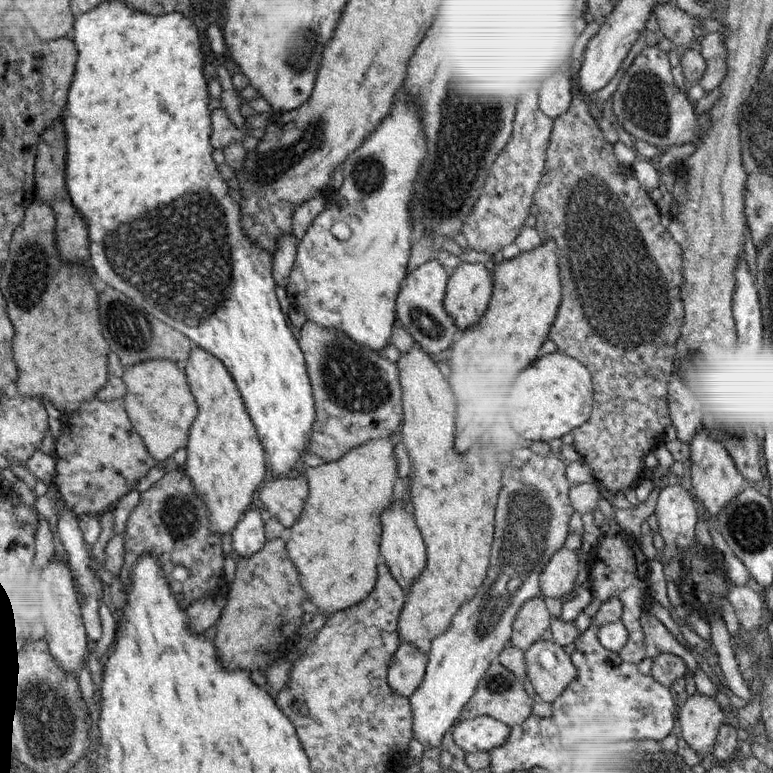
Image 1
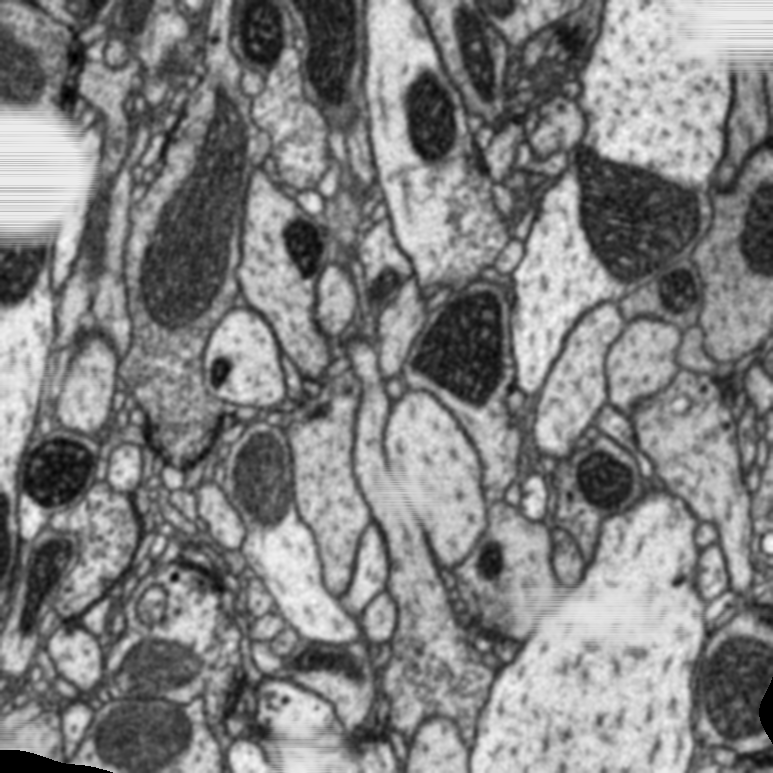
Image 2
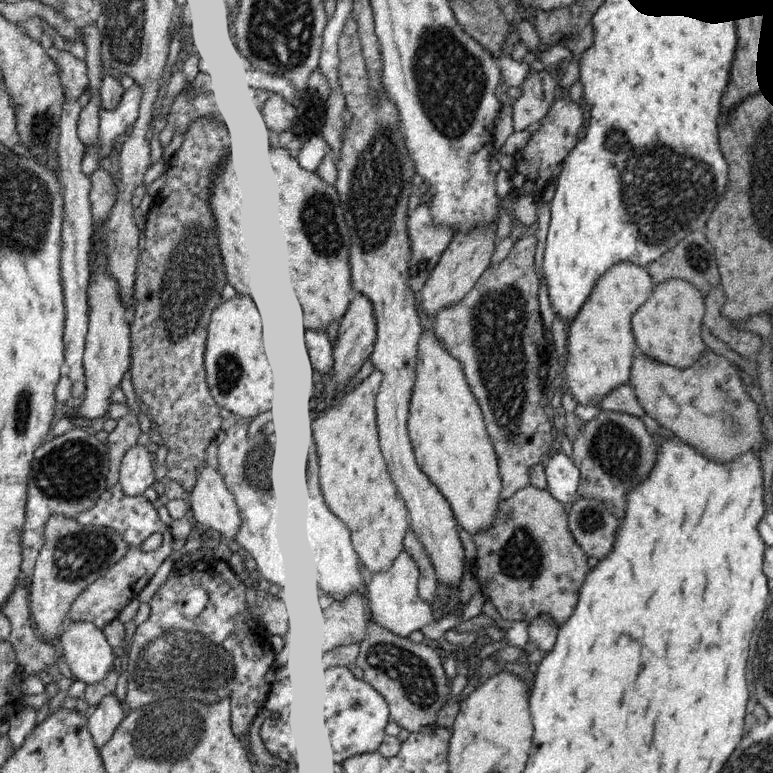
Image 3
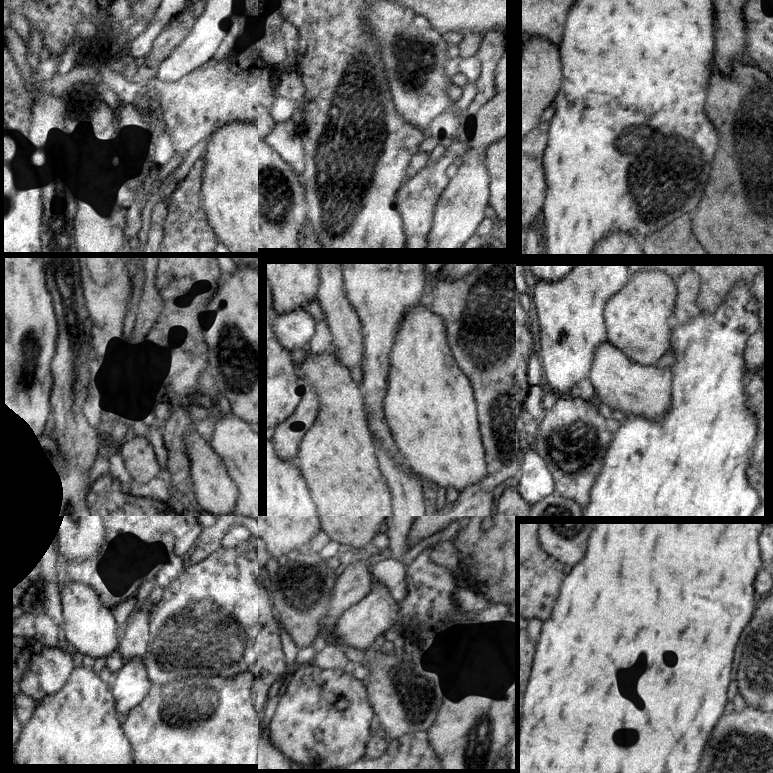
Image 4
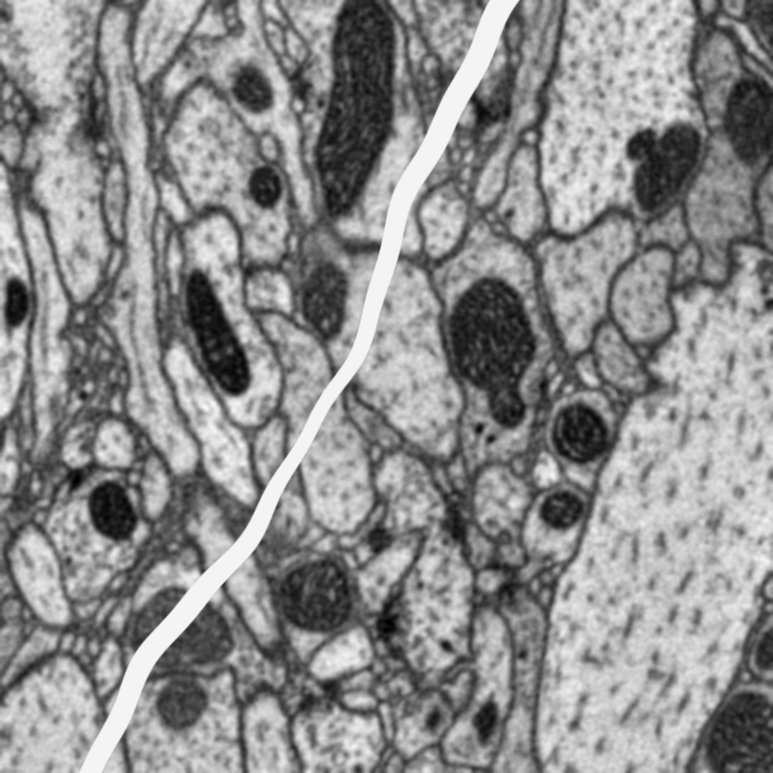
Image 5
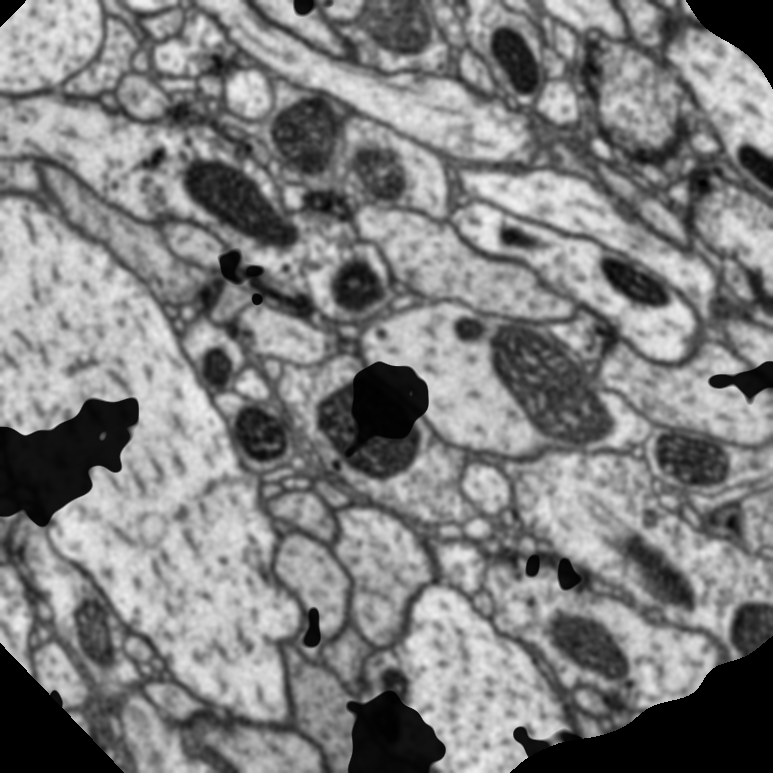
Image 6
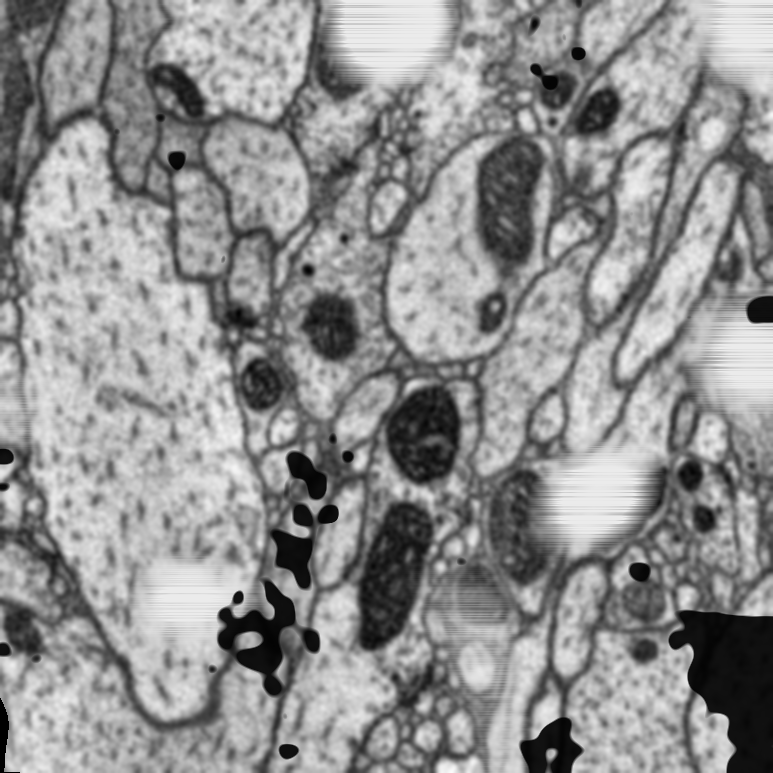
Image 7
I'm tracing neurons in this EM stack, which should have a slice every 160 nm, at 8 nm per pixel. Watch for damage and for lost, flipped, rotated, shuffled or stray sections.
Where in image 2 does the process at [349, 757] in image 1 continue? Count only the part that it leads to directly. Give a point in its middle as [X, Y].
[432, 672]

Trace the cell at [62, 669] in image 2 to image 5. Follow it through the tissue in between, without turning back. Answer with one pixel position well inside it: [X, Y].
[36, 568]

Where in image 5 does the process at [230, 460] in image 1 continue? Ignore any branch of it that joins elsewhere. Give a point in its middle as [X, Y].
[577, 274]

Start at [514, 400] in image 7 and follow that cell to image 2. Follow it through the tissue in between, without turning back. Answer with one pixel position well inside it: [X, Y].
[320, 433]

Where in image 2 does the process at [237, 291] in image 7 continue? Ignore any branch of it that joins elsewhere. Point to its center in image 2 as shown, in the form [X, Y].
[696, 453]

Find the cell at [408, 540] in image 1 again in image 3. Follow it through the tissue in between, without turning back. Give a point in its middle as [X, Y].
[393, 604]

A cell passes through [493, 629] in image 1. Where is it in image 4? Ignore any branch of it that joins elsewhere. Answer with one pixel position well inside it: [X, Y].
[276, 508]

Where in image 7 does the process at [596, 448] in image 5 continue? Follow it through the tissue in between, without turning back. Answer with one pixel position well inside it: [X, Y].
[262, 385]

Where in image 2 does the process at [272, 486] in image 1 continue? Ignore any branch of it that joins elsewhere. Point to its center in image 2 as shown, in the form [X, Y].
[463, 357]

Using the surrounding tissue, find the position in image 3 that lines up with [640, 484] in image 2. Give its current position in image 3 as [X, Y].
[680, 469]

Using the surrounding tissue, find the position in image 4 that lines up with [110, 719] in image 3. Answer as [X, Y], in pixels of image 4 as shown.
[131, 708]

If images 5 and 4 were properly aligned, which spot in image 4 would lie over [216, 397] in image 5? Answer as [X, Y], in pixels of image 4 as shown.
[227, 401]

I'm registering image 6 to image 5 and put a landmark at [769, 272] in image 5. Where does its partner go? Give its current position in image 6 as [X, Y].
[215, 678]

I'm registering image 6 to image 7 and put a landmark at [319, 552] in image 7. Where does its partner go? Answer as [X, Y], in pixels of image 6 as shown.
[203, 274]

